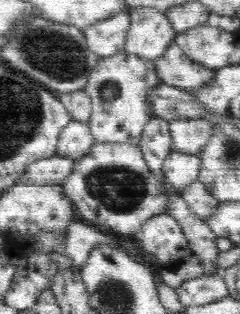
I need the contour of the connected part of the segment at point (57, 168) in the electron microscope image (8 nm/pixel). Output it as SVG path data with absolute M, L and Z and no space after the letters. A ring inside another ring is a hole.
M52 156L36 160L33 164L28 165L24 174L20 176L16 183L32 183L36 185L59 184L72 174L76 165L75 160L64 158L62 156Z

